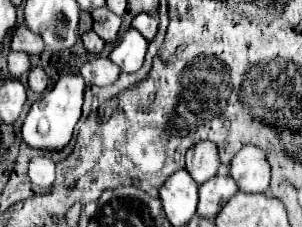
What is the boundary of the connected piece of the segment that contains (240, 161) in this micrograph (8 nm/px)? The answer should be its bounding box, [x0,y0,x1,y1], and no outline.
[228,145,270,193]

